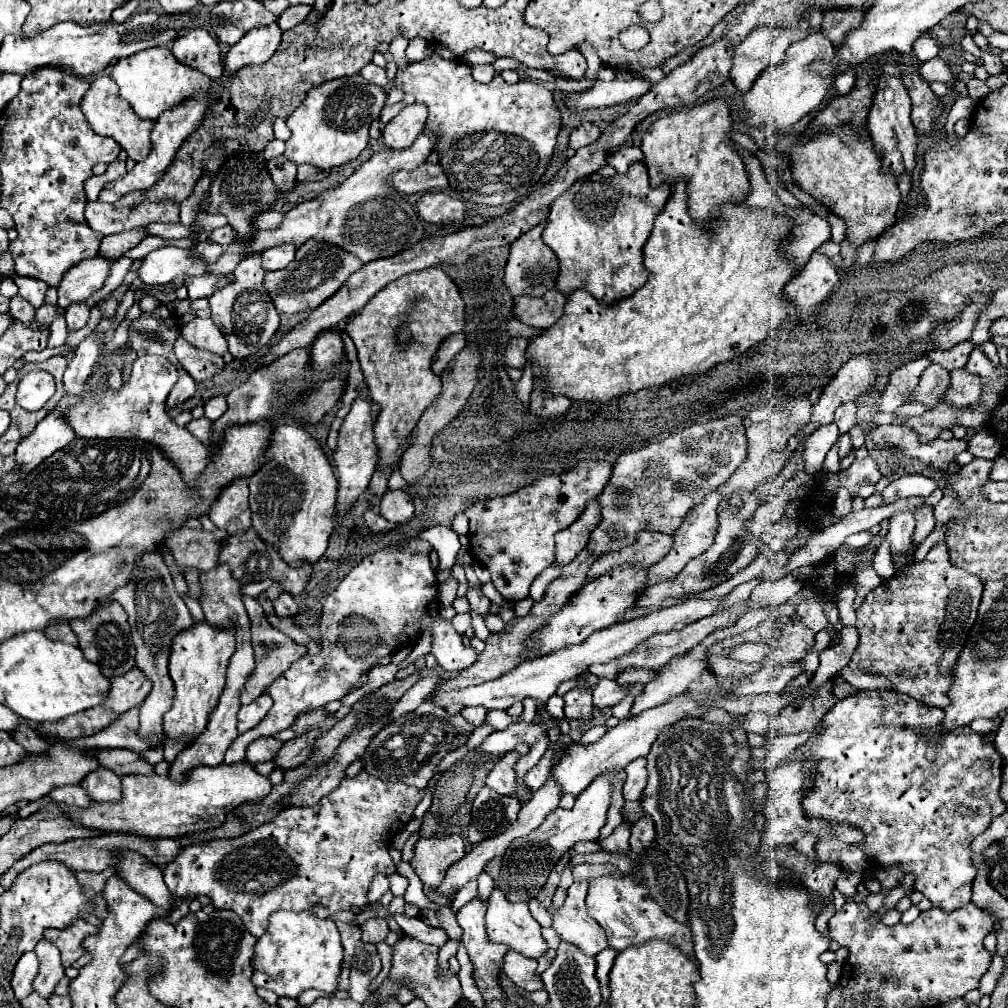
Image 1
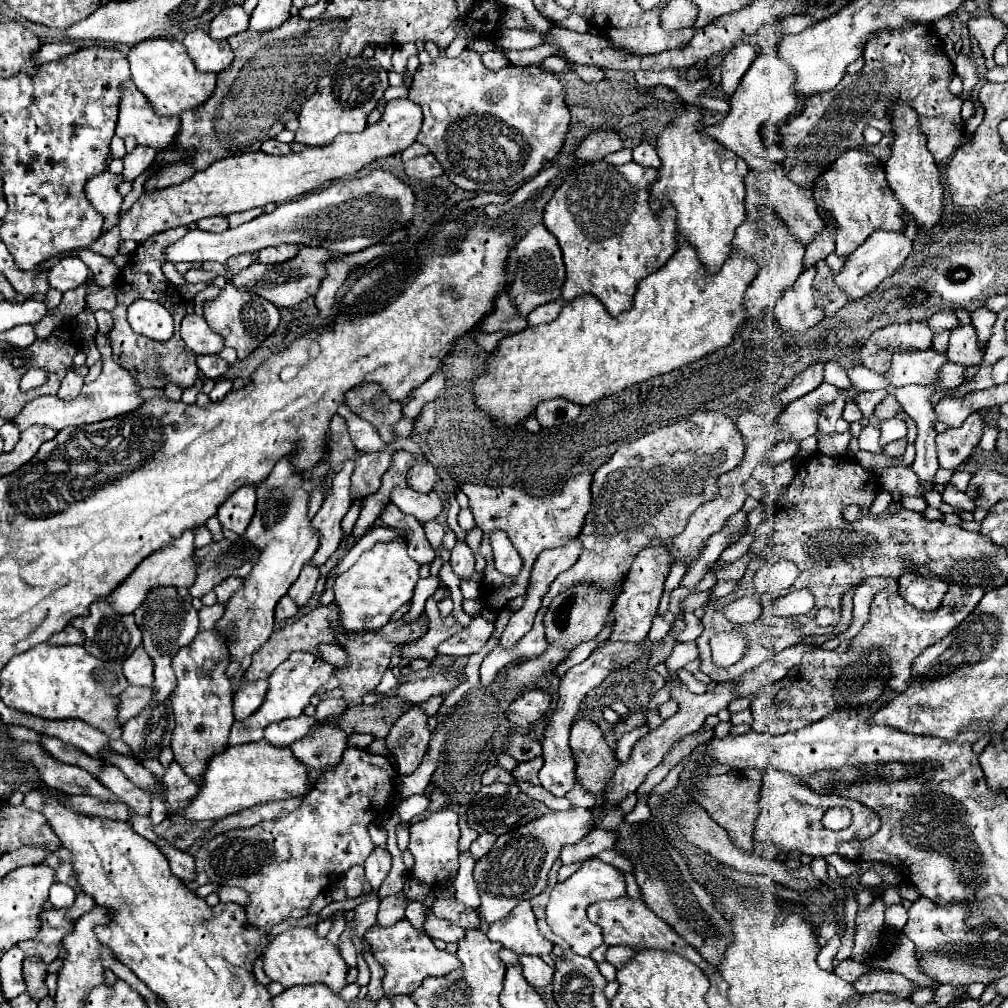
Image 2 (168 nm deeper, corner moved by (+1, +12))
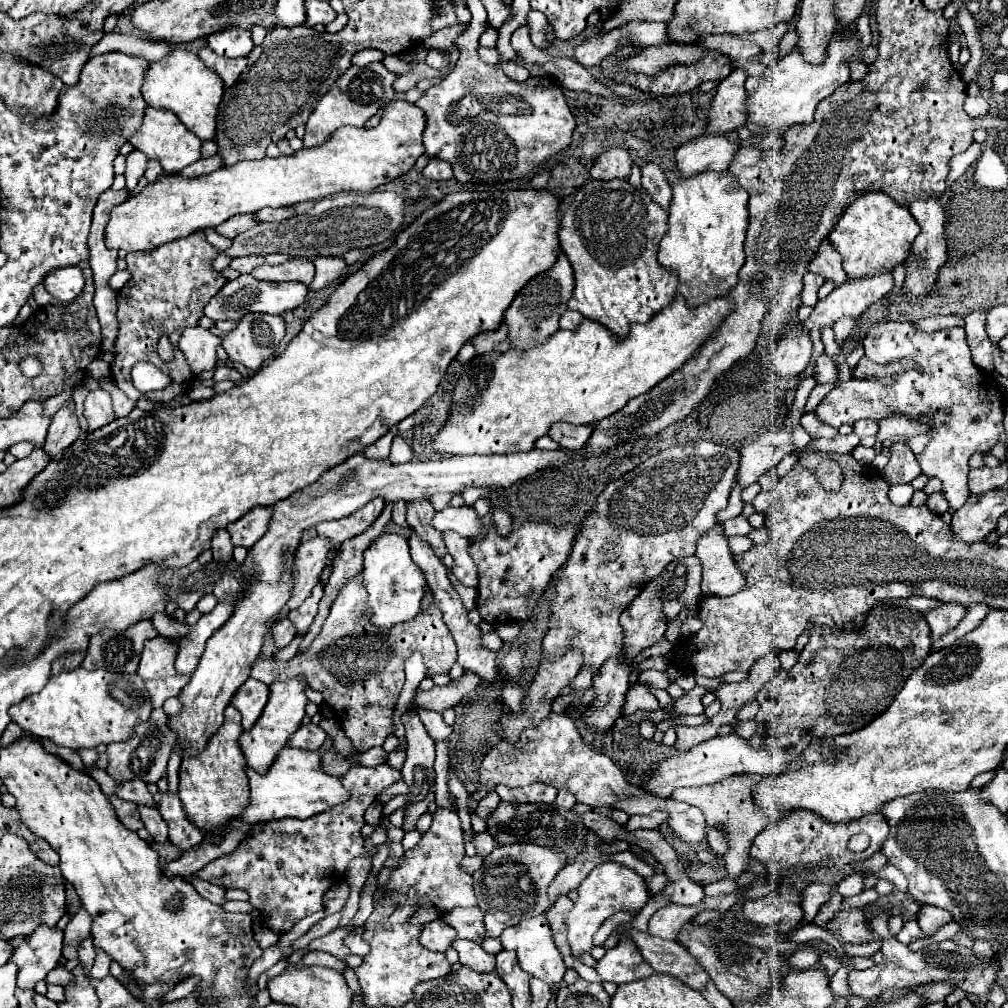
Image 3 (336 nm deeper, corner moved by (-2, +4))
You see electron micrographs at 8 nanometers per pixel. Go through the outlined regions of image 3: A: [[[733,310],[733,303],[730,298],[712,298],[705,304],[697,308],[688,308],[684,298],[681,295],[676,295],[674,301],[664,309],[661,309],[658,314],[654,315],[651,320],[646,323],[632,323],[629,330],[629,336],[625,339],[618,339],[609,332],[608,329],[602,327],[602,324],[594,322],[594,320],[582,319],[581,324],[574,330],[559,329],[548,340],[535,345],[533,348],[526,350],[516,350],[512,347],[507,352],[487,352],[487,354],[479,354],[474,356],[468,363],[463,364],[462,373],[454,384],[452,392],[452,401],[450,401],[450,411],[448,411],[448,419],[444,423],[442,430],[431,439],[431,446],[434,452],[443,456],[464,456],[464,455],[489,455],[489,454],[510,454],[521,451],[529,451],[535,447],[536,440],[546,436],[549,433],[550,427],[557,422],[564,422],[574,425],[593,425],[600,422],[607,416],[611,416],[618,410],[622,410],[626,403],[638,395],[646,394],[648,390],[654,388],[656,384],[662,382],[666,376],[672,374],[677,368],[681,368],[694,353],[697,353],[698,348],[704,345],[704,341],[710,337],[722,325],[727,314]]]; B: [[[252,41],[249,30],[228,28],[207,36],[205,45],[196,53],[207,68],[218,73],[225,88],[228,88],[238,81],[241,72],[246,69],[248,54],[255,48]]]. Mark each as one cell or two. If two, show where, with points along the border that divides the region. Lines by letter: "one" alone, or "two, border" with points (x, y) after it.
A: one
B: two, border (204, 45), (222, 56), (246, 57)

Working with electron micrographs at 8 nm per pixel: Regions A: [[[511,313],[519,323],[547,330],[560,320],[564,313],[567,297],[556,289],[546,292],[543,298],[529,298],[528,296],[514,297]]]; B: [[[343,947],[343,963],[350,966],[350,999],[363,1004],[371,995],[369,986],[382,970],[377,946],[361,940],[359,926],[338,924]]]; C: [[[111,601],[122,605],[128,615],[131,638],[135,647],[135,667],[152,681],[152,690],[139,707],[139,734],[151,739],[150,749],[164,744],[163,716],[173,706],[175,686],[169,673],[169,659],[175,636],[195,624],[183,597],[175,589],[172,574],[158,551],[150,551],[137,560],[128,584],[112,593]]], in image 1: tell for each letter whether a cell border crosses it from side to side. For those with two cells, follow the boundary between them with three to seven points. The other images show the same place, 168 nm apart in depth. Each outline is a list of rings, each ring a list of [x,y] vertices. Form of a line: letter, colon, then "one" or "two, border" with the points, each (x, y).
A: one
B: one
C: one

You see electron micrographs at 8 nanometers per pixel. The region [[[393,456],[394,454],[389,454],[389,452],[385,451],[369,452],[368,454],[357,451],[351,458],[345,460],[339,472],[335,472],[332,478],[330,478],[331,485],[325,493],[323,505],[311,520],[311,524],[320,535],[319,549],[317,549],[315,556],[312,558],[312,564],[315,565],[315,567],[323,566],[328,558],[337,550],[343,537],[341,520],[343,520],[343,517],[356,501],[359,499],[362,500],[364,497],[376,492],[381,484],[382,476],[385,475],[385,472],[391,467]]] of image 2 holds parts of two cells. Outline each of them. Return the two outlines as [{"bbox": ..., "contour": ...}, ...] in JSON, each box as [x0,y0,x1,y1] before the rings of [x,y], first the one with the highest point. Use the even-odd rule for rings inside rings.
[{"bbox":[311,452,360,567],"contour":[[[355,452],[355,455],[345,460],[339,472],[333,474],[323,505],[311,520],[311,524],[320,535],[319,549],[312,558],[315,567],[323,566],[341,543],[343,537],[341,520],[354,505],[351,496],[351,478],[359,456],[360,452]]]},{"bbox":[351,451,394,503],"contour":[[[385,451],[360,453],[351,478],[351,496],[354,503],[376,492],[382,476],[391,467],[393,456],[394,454]]]}]

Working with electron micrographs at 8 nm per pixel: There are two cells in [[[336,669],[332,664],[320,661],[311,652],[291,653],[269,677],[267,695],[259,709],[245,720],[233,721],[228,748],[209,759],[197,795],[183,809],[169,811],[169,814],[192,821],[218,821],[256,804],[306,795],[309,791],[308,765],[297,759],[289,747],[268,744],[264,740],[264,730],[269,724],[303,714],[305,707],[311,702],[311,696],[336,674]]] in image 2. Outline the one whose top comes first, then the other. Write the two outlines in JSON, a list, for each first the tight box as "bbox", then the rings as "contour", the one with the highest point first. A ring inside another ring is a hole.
[{"bbox":[228,651,336,746],"contour":[[[296,651],[291,653],[269,677],[267,695],[265,695],[265,701],[259,706],[259,709],[245,720],[233,721],[228,746],[260,742],[264,739],[264,730],[269,724],[296,718],[303,714],[305,707],[309,706],[311,702],[311,696],[336,674],[336,669],[332,664],[320,661],[318,656],[311,652]]]},{"bbox":[169,740,308,821],"contour":[[[267,740],[228,746],[209,759],[203,782],[194,798],[183,809],[169,811],[170,815],[192,821],[218,821],[238,814],[256,804],[291,799],[306,795],[308,765],[303,764],[289,747],[277,747]]]}]

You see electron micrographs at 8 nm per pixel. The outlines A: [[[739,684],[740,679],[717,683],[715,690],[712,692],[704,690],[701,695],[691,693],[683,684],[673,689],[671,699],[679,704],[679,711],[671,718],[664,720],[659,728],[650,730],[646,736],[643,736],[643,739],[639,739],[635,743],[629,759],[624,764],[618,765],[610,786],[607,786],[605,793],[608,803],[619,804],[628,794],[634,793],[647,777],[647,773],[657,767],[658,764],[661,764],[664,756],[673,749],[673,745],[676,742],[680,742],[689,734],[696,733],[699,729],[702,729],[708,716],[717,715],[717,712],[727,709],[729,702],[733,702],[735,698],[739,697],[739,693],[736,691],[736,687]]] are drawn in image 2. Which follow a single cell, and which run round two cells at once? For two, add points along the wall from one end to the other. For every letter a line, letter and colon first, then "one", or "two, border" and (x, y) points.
A: one

